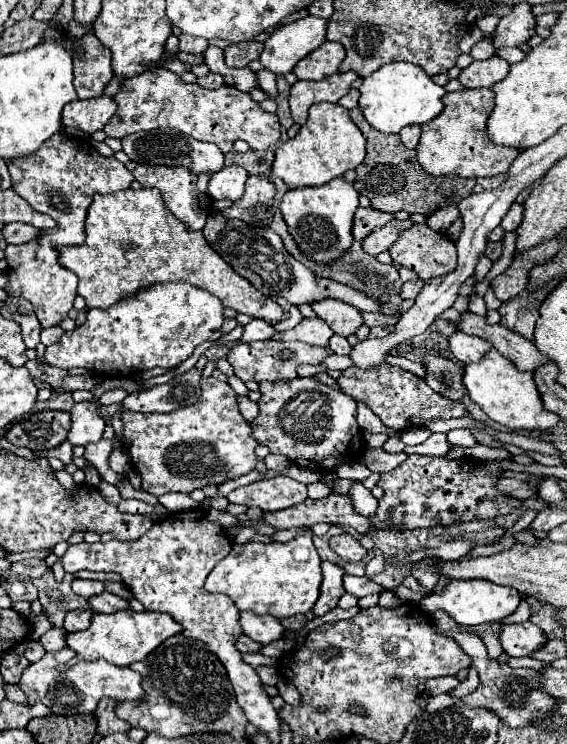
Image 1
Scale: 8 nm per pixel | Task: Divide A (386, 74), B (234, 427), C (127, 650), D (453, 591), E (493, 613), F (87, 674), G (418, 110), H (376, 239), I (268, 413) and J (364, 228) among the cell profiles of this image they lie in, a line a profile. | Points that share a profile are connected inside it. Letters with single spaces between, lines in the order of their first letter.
A G
B
C
D E
F
H
I
J

